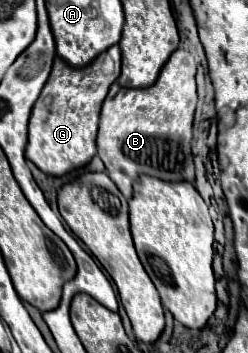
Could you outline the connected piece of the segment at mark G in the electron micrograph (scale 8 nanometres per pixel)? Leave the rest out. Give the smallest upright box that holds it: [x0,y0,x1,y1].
[26,45,120,177]

